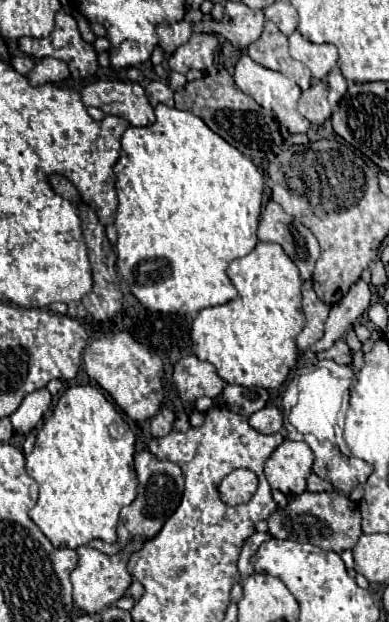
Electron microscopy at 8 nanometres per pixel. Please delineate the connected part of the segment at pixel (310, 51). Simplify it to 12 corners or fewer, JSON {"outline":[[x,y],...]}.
{"outline":[[297,30],[289,54],[317,80],[337,64],[333,44],[313,44]]}

